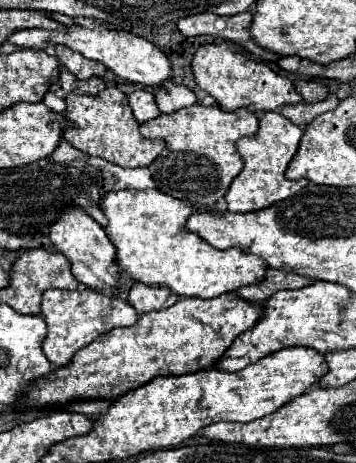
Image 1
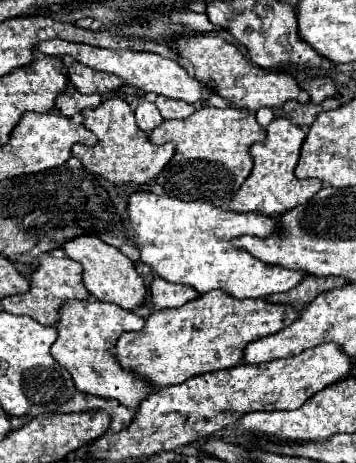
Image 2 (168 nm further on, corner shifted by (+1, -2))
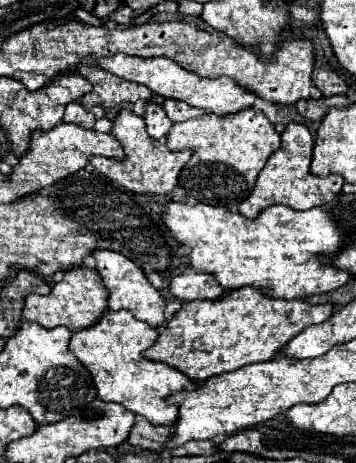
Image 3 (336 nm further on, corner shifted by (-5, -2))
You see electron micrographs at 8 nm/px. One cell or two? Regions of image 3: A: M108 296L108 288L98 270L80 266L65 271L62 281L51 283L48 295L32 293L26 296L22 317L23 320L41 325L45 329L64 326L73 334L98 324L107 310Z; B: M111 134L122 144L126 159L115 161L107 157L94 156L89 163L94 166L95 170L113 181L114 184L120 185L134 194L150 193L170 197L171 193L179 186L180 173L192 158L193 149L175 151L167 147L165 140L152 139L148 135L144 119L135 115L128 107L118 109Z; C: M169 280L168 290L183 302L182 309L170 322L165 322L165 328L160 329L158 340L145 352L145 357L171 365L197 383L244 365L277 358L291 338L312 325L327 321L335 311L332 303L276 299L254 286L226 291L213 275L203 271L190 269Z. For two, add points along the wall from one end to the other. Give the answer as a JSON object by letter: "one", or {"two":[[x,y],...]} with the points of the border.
{"A":"one","B":"one","C":{"two":[[226,291],[216,298],[195,299],[183,302]]}}

